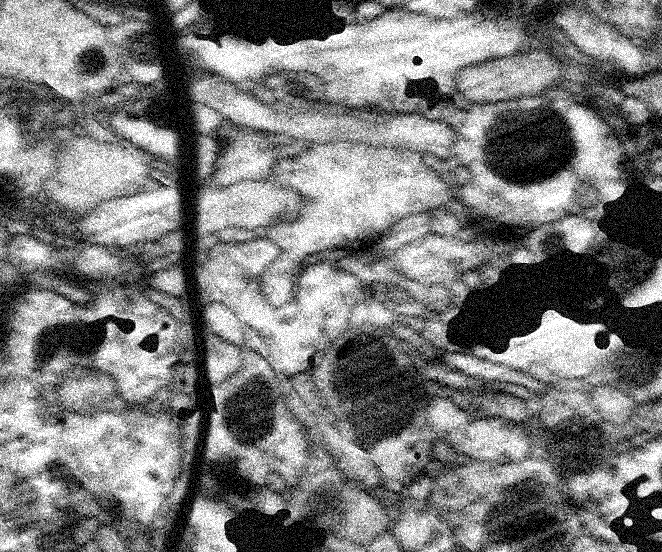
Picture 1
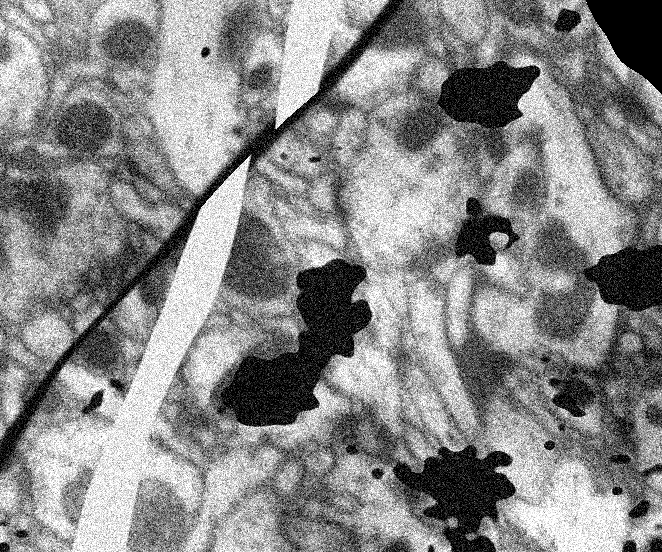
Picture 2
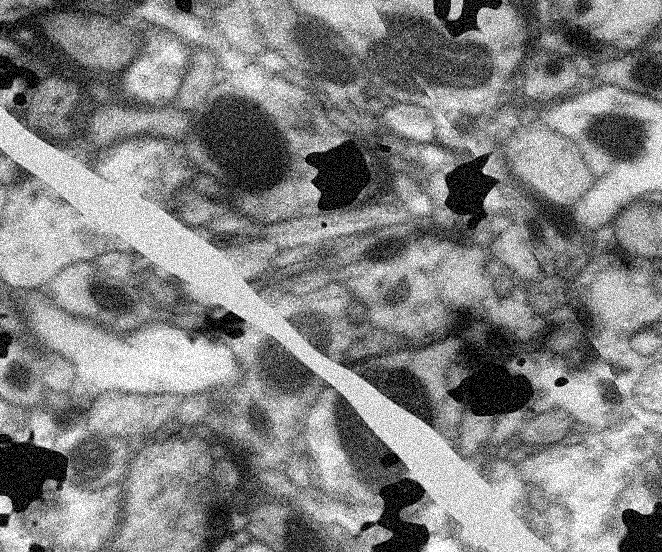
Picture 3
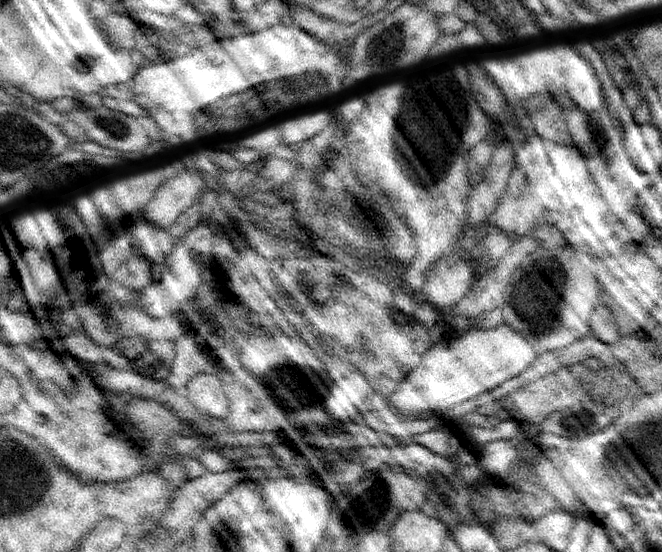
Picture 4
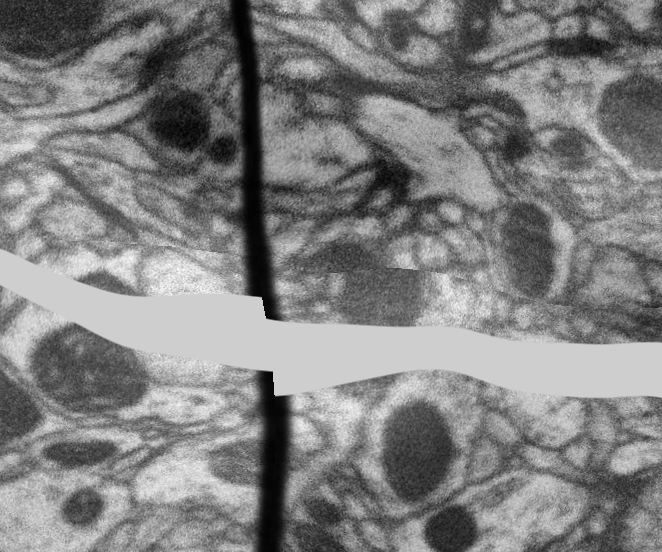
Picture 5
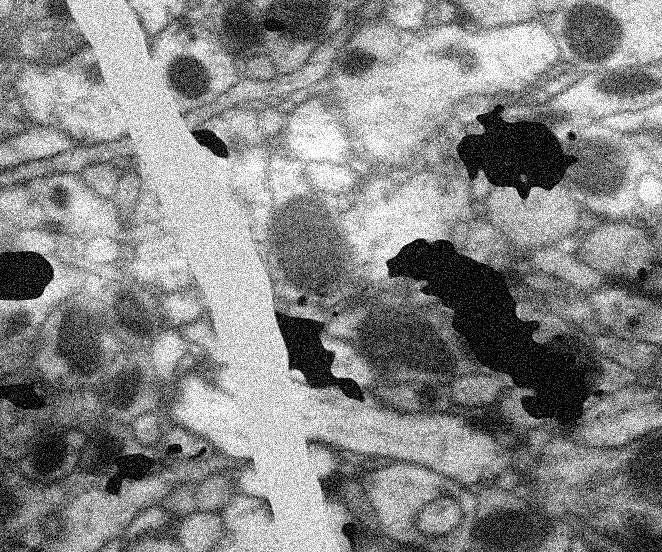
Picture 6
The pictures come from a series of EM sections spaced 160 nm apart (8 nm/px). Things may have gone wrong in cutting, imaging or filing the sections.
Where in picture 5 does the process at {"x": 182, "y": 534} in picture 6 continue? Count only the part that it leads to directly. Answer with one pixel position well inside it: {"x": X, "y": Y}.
{"x": 436, "y": 18}

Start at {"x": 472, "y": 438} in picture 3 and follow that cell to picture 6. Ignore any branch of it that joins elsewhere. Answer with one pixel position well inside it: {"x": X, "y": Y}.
{"x": 478, "y": 390}

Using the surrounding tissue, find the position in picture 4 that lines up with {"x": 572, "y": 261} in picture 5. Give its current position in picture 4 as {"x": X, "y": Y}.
{"x": 592, "y": 311}

